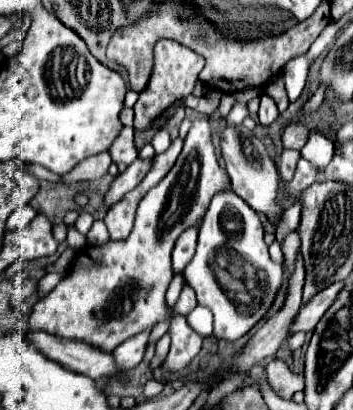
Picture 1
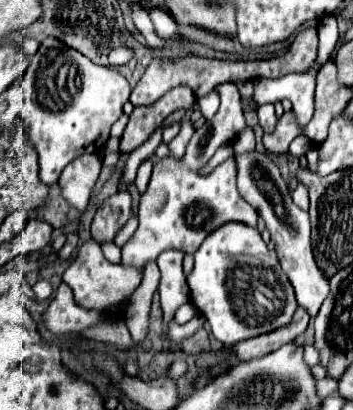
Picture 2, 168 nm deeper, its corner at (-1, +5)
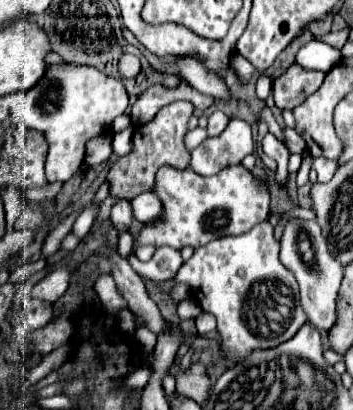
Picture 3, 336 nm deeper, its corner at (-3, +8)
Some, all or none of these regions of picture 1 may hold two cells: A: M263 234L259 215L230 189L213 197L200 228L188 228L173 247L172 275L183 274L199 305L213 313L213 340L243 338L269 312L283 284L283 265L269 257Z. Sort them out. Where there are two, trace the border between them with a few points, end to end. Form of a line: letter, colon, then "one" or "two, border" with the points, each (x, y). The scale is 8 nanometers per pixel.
A: two, border (198, 229), (194, 254), (184, 268), (183, 273)

